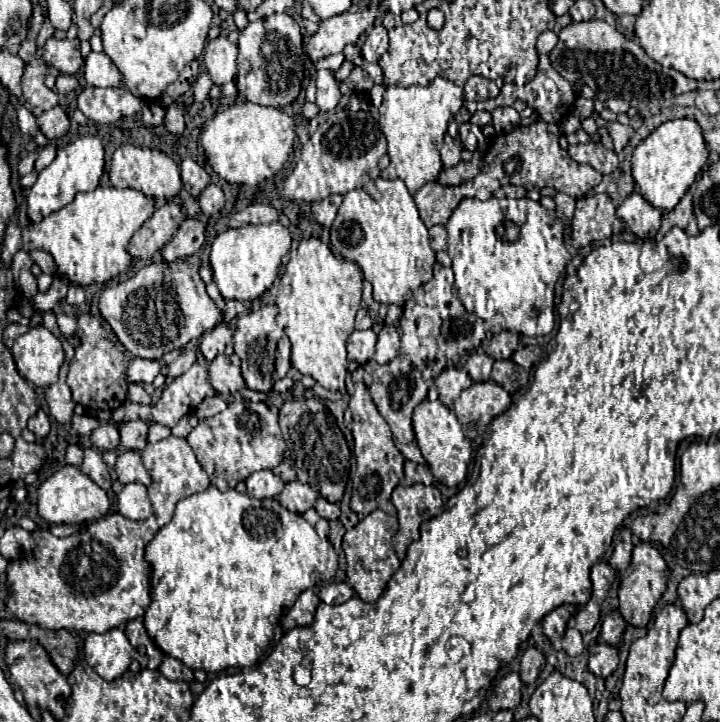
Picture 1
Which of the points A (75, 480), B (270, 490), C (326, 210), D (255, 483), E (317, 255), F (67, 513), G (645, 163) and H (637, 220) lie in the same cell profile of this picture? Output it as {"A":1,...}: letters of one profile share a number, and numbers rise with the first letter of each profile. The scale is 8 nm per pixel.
{"A":1,"B":2,"C":3,"D":2,"E":4,"F":1,"G":5,"H":6}

